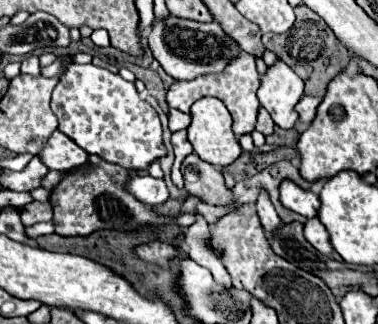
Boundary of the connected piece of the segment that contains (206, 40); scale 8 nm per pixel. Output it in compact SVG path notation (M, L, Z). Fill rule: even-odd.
M169 16L167 20L153 24L147 40L155 60L175 80L193 80L203 74L221 74L231 64L231 60L241 54L239 44L229 34L225 34L217 22L201 24Z

